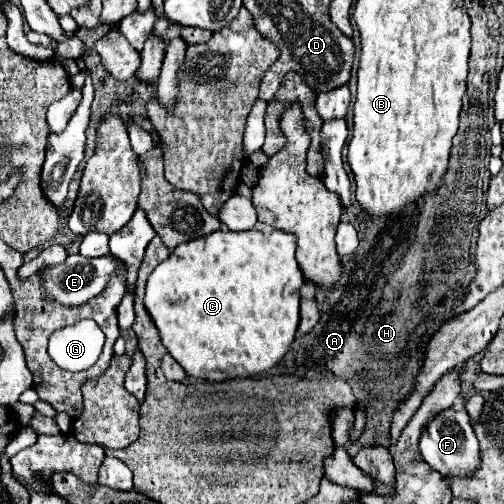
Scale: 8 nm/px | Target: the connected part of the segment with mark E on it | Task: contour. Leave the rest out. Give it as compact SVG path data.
M69 254L63 264L45 266L41 270L41 276L43 276L43 284L45 284L49 298L53 298L65 306L79 306L79 304L85 304L87 300L91 300L93 296L101 294L107 288L107 284L111 282L111 278L121 272L127 274L129 266L125 262L113 258L111 254L101 256L101 258L85 258L81 254Z

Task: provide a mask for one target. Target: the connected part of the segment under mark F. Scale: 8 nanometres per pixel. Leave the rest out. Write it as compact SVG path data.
M449 408L449 410L445 410L445 412L441 412L441 414L429 424L429 430L423 432L423 436L421 436L421 440L419 440L419 450L421 450L421 456L425 458L425 462L427 462L431 468L435 468L445 480L469 476L469 474L473 474L475 470L479 470L479 466L481 466L479 440L477 440L475 432L473 432L469 414L467 414L463 408L461 408L461 410Z

